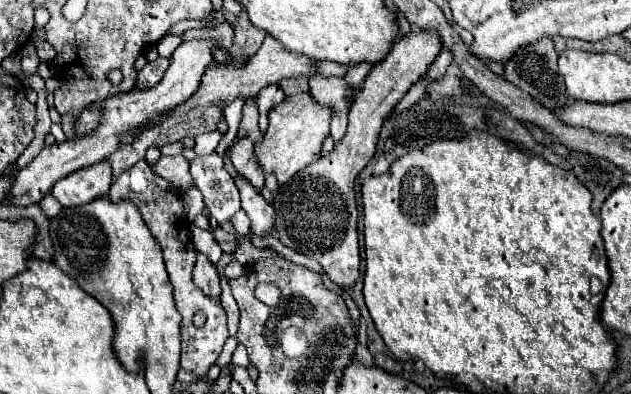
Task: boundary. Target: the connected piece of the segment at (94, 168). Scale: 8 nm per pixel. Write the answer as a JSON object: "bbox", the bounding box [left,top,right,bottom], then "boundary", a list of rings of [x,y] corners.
{"bbox":[51,161,111,207],"boundary":[[[101,161],[57,181],[51,189],[51,195],[63,207],[77,207],[107,195],[109,185],[111,185],[111,167],[107,161]]]}

